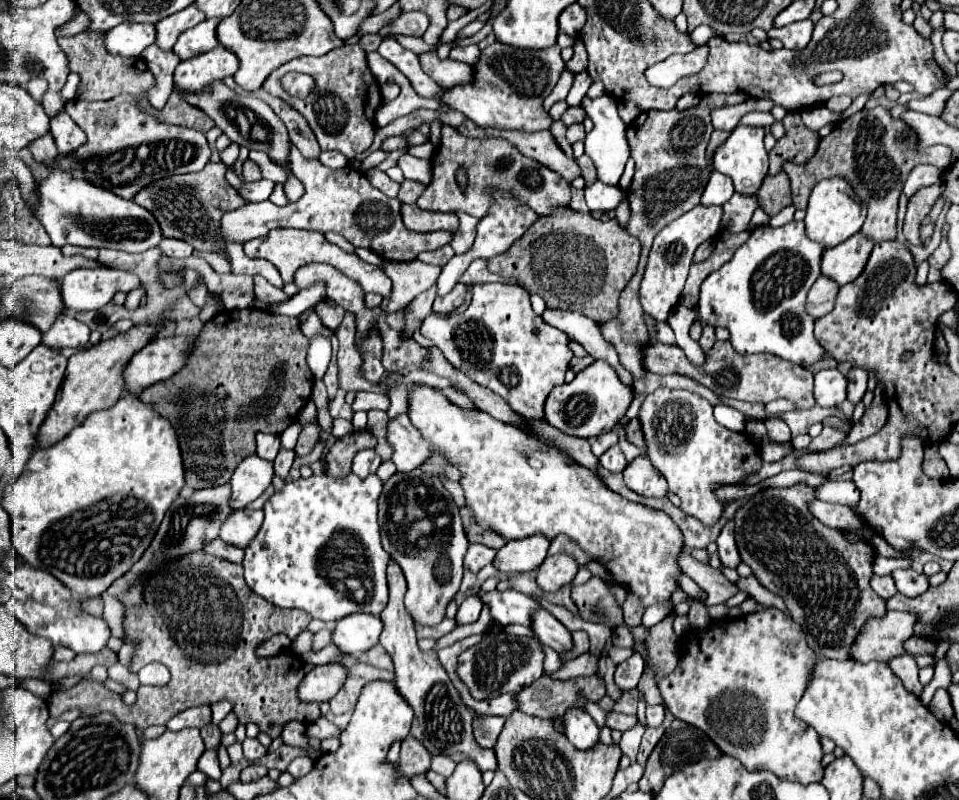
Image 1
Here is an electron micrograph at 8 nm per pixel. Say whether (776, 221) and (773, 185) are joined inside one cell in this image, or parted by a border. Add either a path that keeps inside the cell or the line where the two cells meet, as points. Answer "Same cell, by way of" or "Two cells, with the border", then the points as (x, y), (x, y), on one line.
Two cells, with the border (771, 217), (774, 217), (777, 213), (781, 212), (782, 208), (793, 205)

